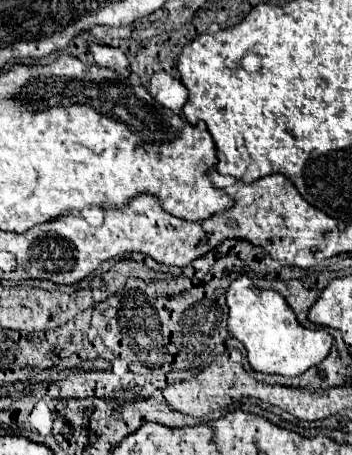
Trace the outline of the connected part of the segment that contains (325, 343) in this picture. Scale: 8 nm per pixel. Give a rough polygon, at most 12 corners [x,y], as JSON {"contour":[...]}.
{"contour":[[242,275],[228,329],[260,373],[296,377],[334,339],[306,329],[274,289]]}

